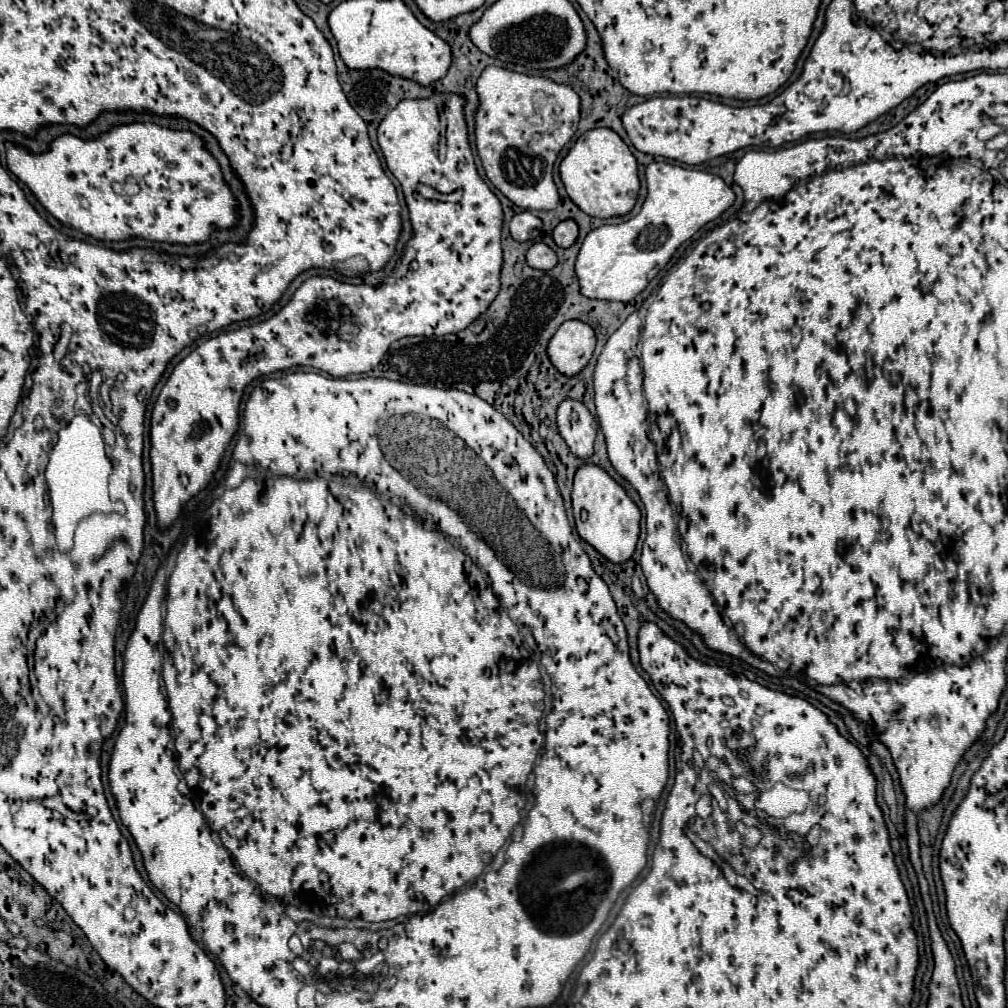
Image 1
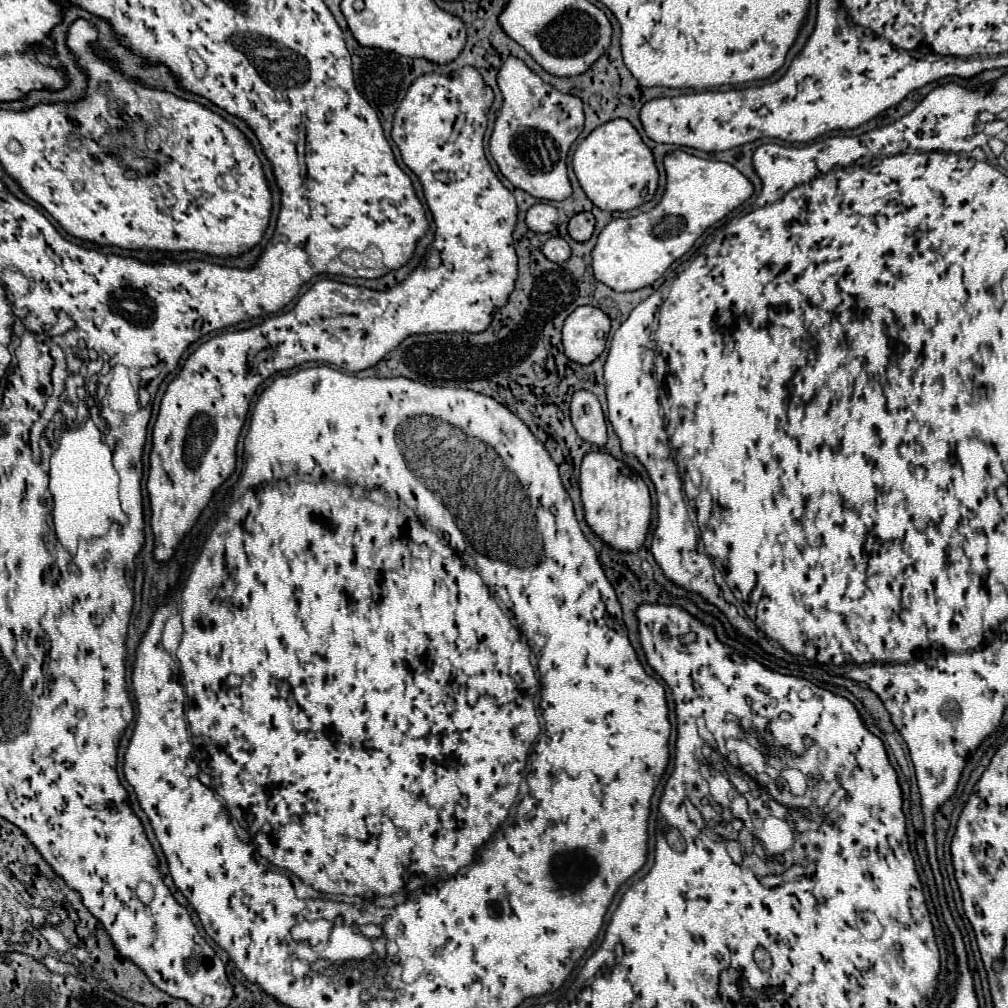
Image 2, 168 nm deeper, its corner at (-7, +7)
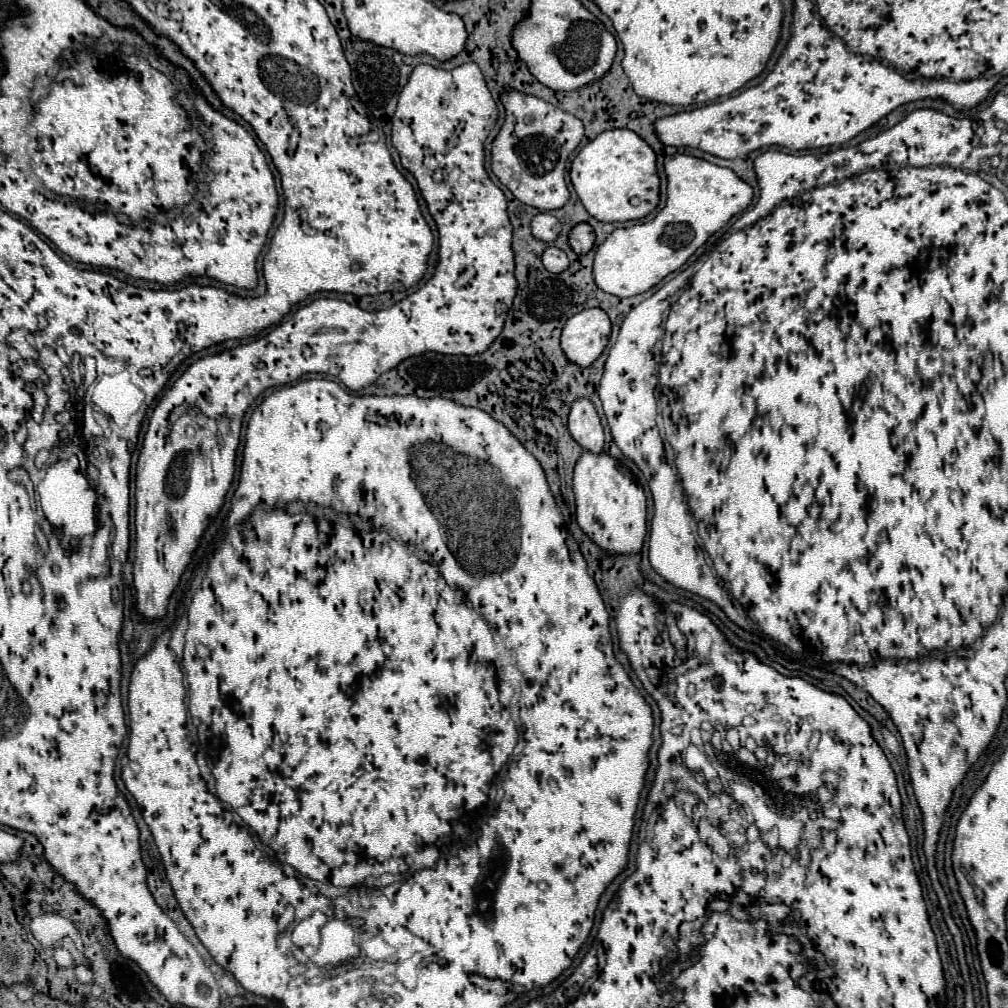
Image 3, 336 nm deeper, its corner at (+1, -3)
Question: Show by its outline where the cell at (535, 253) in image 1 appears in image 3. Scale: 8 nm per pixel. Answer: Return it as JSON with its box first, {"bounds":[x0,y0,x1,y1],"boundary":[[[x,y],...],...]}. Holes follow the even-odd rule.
{"bounds":[543,247,569,273],"boundary":[[[547,247],[543,257],[543,267],[549,271],[549,273],[563,273],[567,267],[569,267],[569,261],[567,261],[567,255],[557,249],[557,247]]]}

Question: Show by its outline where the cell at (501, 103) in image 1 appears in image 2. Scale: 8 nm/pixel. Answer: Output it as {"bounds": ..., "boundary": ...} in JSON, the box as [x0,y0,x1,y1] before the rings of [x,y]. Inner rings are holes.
{"bounds":[489,57,583,201],"boundary":[[[509,57],[497,77],[503,93],[503,107],[489,139],[489,151],[501,173],[519,189],[537,199],[563,201],[573,189],[567,177],[567,153],[583,131],[583,105],[579,97],[569,97],[541,81],[523,61]]]}

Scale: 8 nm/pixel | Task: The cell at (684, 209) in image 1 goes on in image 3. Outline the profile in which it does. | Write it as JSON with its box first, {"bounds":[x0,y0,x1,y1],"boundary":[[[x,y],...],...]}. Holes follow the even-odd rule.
{"bounds":[593,155,753,297],"boundary":[[[673,155],[673,157],[665,157],[663,165],[667,173],[667,201],[665,201],[665,207],[657,213],[657,217],[653,221],[639,223],[629,229],[615,229],[597,247],[595,261],[593,261],[593,279],[595,279],[595,285],[609,295],[633,297],[655,287],[671,271],[677,271],[697,251],[697,247],[701,247],[733,215],[747,209],[753,199],[753,189],[745,181],[741,181],[731,169],[717,167],[705,159],[697,159],[689,155]]]}

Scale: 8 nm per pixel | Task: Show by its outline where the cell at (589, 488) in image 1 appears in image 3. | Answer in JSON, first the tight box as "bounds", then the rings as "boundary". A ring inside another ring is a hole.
{"bounds":[573,451,647,555],"boundary":[[[585,451],[573,475],[573,493],[577,505],[577,523],[583,533],[597,543],[603,551],[613,555],[639,553],[647,535],[647,505],[641,485],[617,467],[617,461],[607,453]]]}

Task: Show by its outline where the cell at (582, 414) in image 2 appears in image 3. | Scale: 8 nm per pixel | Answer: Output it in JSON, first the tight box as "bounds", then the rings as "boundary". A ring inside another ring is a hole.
{"bounds":[567,399,603,453],"boundary":[[[577,399],[571,405],[567,429],[571,437],[591,453],[603,451],[603,427],[599,421],[599,415],[589,399]]]}

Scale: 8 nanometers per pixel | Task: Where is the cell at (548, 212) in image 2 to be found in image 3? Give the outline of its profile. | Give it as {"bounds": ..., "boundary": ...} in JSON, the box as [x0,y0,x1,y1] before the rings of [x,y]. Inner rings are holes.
{"bounds":[531,213,561,243],"boundary":[[[539,213],[531,219],[531,233],[539,241],[551,243],[559,235],[559,231],[561,231],[561,223],[551,213]]]}

